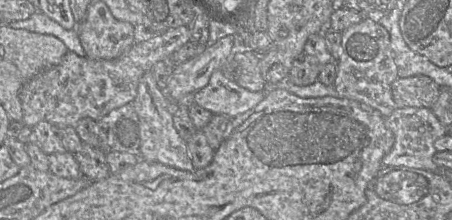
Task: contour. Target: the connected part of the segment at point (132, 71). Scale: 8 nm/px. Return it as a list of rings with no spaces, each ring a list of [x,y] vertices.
[[[180,26],[135,42],[126,53],[113,60],[93,60],[68,51],[59,64],[39,72],[21,87],[22,122],[32,128],[40,121],[47,121],[59,129],[75,128],[83,118],[97,122],[112,110],[132,103],[142,76],[152,71],[156,63],[170,60],[190,39],[190,27]]]

